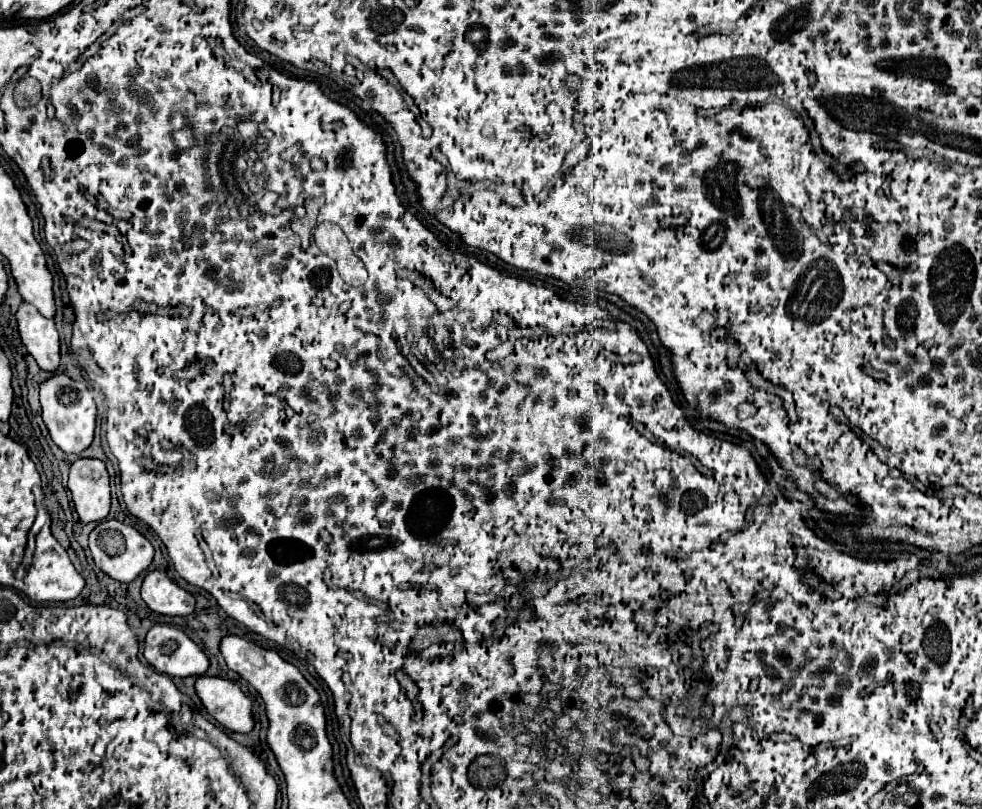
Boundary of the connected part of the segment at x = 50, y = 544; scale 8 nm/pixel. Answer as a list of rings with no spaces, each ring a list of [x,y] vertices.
[[[49,519],[43,529],[37,533],[33,563],[27,569],[27,577],[17,583],[17,589],[23,591],[33,603],[59,603],[59,601],[73,601],[83,591],[83,587],[85,587],[85,579],[73,567],[65,547],[53,537]]]

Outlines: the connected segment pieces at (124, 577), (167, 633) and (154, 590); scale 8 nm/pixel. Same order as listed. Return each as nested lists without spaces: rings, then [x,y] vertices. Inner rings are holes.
[[[103,519],[97,523],[89,535],[89,549],[95,565],[121,583],[131,583],[143,569],[147,569],[155,553],[153,545],[135,527],[123,525],[117,519]]]
[[[155,625],[149,629],[143,657],[153,669],[169,677],[203,675],[209,667],[203,649],[173,625]]]
[[[151,571],[145,575],[141,597],[149,609],[161,615],[191,615],[195,609],[193,595],[161,571]]]

